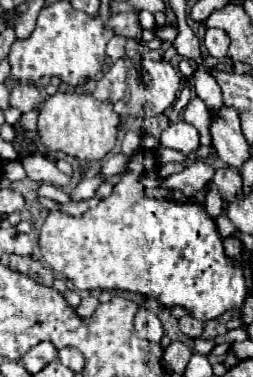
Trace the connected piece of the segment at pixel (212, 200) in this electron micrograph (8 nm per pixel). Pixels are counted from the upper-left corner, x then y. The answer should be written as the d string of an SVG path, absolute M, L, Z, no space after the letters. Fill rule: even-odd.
M208 182L206 188L208 188L208 194L206 194L206 204L204 204L204 208L206 208L206 214L208 214L212 220L216 220L216 218L222 214L222 198L220 198L220 194L218 194L218 190L214 188L212 182Z

